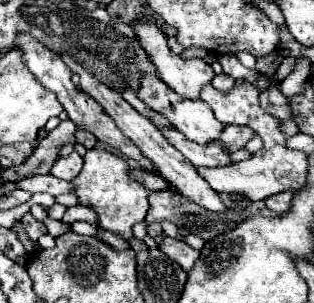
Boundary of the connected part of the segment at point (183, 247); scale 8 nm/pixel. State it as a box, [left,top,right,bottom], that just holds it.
[159,236,199,272]

